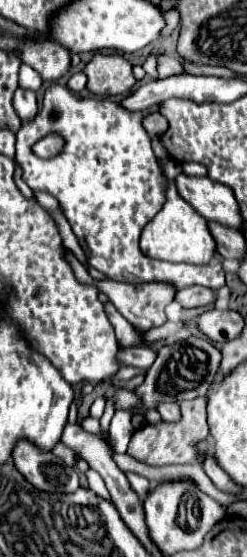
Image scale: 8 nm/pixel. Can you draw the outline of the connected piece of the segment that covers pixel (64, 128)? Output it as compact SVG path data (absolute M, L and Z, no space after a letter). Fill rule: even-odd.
M58 84L50 86L44 96L44 108L36 114L32 122L22 122L22 128L16 134L18 138L16 160L20 162L20 168L22 168L22 180L34 192L48 192L60 202L60 208L64 216L68 218L72 232L76 234L86 254L86 264L94 266L110 280L128 282L128 284L162 282L162 284L174 286L176 292L194 284L218 290L224 286L224 270L220 262L212 262L208 266L160 262L160 260L148 258L138 248L142 228L164 204L164 176L158 168L158 160L152 150L152 140L142 126L142 118L144 118L144 112L130 112L122 108L118 100L110 100L110 98L80 98L78 100L68 88L58 86ZM48 132L62 134L66 140L66 146L58 156L44 160L44 158L34 156L30 152L30 146L42 136L46 136Z

